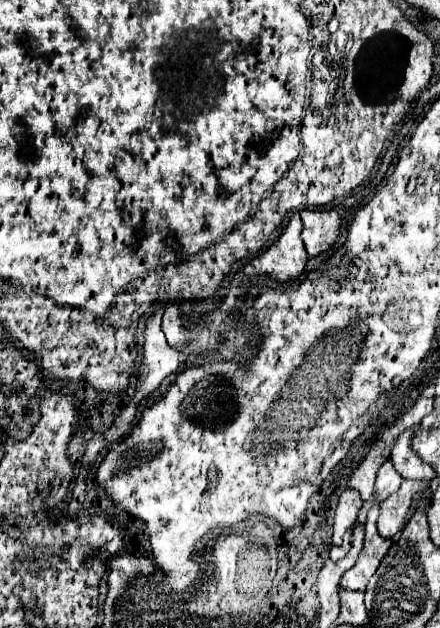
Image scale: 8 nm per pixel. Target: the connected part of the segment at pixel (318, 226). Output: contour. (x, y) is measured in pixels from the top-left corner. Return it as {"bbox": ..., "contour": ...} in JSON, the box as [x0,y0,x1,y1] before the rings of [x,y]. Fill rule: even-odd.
{"bbox":[302,208,343,256],"contour":[[[336,208],[332,210],[302,210],[302,240],[308,256],[318,256],[328,250],[343,228],[343,219]]]}

